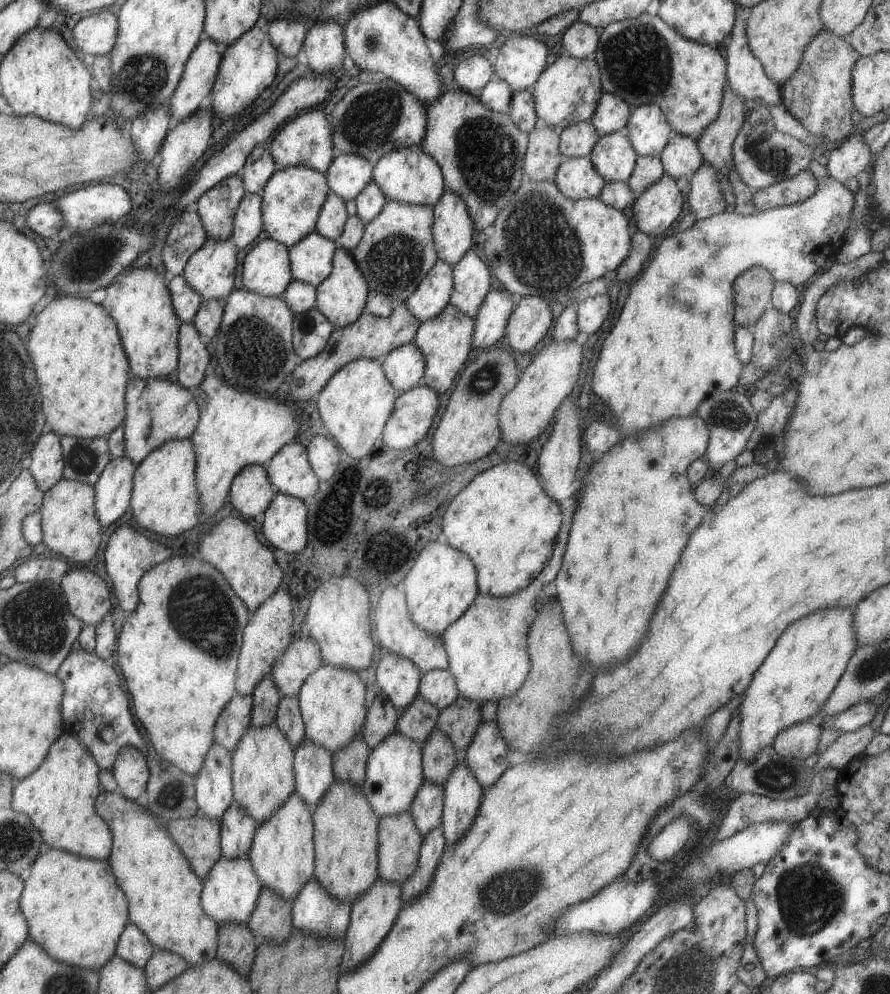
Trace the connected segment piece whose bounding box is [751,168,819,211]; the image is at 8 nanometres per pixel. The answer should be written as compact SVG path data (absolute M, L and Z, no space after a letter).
M810 169L796 176L758 189L751 197L757 211L801 203L810 198L819 188L819 181Z

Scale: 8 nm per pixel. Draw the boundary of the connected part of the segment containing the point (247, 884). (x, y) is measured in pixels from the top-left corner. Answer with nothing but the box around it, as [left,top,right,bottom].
[202,856,263,925]

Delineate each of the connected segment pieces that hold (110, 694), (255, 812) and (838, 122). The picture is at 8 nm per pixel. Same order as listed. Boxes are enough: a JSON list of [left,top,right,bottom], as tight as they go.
[[56,647,150,770],[233,722,295,825],[780,29,860,141]]

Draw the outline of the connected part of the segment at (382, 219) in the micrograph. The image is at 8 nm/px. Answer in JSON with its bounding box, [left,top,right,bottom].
[352,199,439,304]

